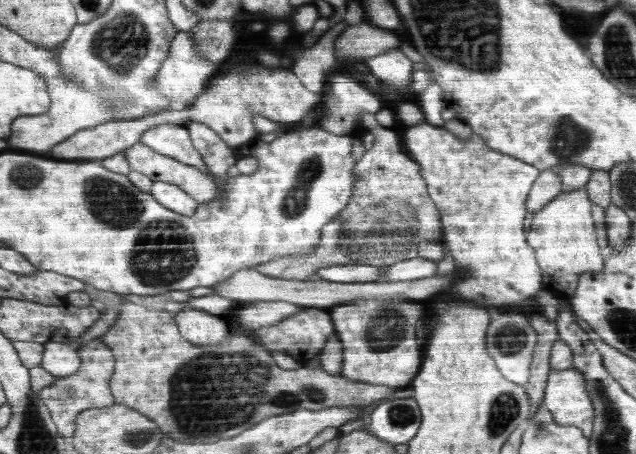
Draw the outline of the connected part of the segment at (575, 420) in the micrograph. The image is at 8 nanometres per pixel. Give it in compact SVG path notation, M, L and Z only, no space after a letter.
M575 368L569 370L551 370L544 390L545 408L549 409L557 424L580 428L586 437L591 437L595 426L595 406L588 392L585 374Z

